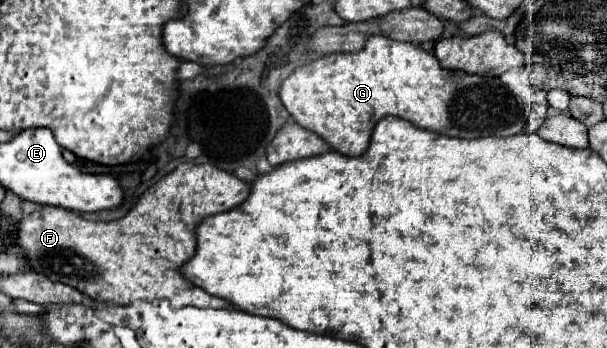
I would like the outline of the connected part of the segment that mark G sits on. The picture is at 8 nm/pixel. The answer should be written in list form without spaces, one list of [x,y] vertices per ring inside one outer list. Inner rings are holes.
[[[373,35],[367,39],[365,49],[357,53],[333,53],[323,59],[311,61],[305,67],[295,69],[281,85],[279,97],[291,117],[305,129],[317,133],[325,139],[331,149],[341,155],[359,157],[369,147],[369,137],[379,119],[393,115],[411,121],[415,127],[443,133],[447,137],[507,137],[521,133],[525,129],[527,117],[523,105],[517,97],[501,83],[499,77],[479,77],[463,71],[443,69],[435,55],[429,55],[413,43],[393,41],[383,35]]]

